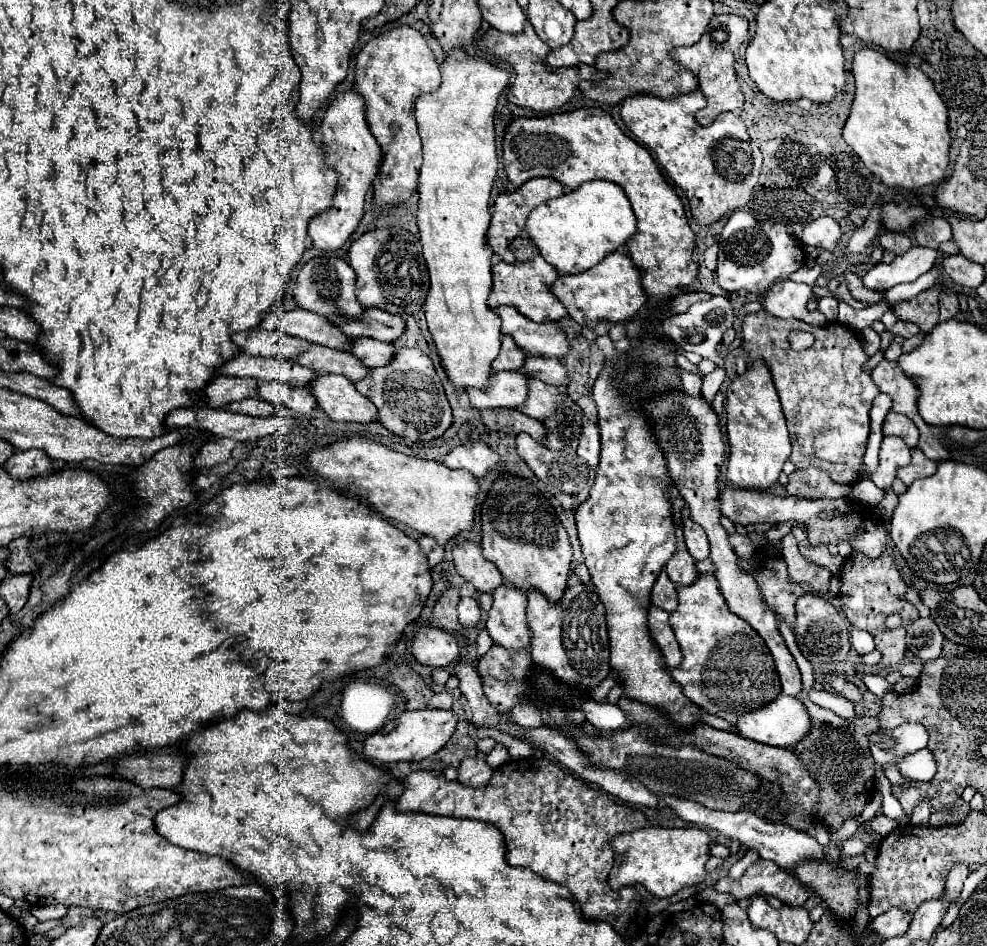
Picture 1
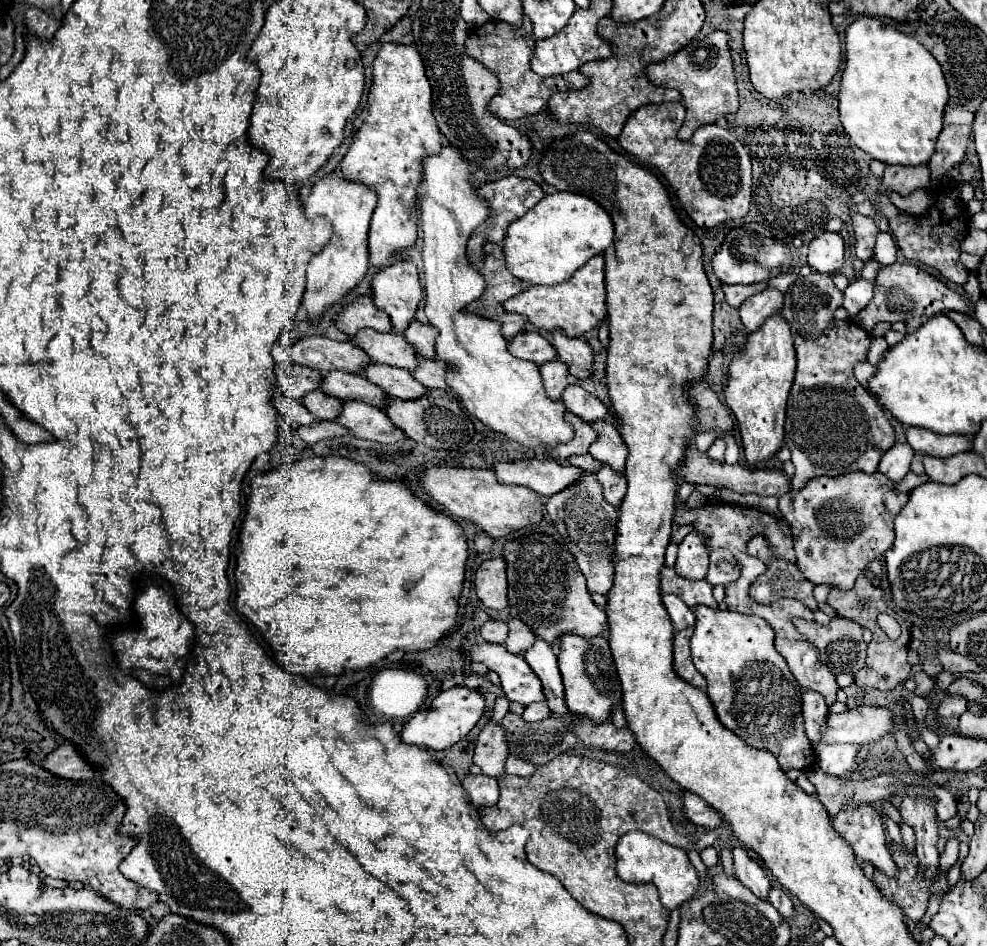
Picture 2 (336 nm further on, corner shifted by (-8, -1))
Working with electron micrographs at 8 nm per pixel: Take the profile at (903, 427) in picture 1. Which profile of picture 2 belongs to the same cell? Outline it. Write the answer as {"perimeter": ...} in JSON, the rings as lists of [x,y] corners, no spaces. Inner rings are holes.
{"perimeter":[[[915,426],[905,428],[905,434],[907,434],[907,442],[915,452],[929,454],[935,458],[949,458],[953,454],[971,450],[971,440],[967,436],[957,436],[957,434],[943,436]]]}

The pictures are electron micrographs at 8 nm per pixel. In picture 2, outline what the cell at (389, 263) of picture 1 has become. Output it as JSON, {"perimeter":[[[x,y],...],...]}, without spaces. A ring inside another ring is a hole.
{"perimeter":[[[397,260],[375,274],[371,288],[375,306],[389,314],[395,332],[403,332],[413,322],[423,298],[417,266],[409,260]]]}

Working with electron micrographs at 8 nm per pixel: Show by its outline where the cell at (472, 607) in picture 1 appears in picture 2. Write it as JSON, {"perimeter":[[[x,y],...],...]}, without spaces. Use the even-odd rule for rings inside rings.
{"perimeter":[[[487,620],[479,630],[479,634],[487,642],[495,642],[495,644],[503,644],[507,638],[507,632],[509,632],[509,628],[503,620]]]}

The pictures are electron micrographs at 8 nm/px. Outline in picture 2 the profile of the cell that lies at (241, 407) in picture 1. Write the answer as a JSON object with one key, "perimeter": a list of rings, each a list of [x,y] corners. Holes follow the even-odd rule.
{"perimeter":[[[273,398],[271,404],[279,410],[279,414],[289,418],[291,422],[297,422],[297,424],[311,424],[311,422],[315,422],[315,418],[309,414],[309,410],[301,402],[297,402],[297,400]]]}

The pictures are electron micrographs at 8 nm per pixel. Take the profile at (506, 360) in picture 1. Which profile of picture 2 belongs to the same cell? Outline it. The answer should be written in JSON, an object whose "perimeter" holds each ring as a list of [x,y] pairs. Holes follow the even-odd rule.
{"perimeter":[[[521,332],[519,336],[515,336],[515,340],[509,342],[509,352],[515,358],[529,360],[529,362],[535,362],[535,364],[549,362],[557,356],[555,348],[539,332]]]}

